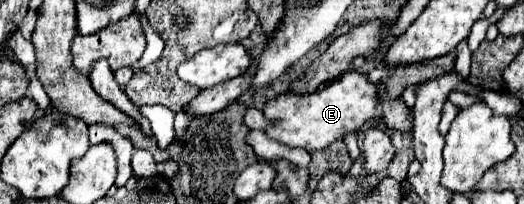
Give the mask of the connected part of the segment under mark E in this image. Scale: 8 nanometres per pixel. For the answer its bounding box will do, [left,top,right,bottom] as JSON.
[263,72,413,152]

